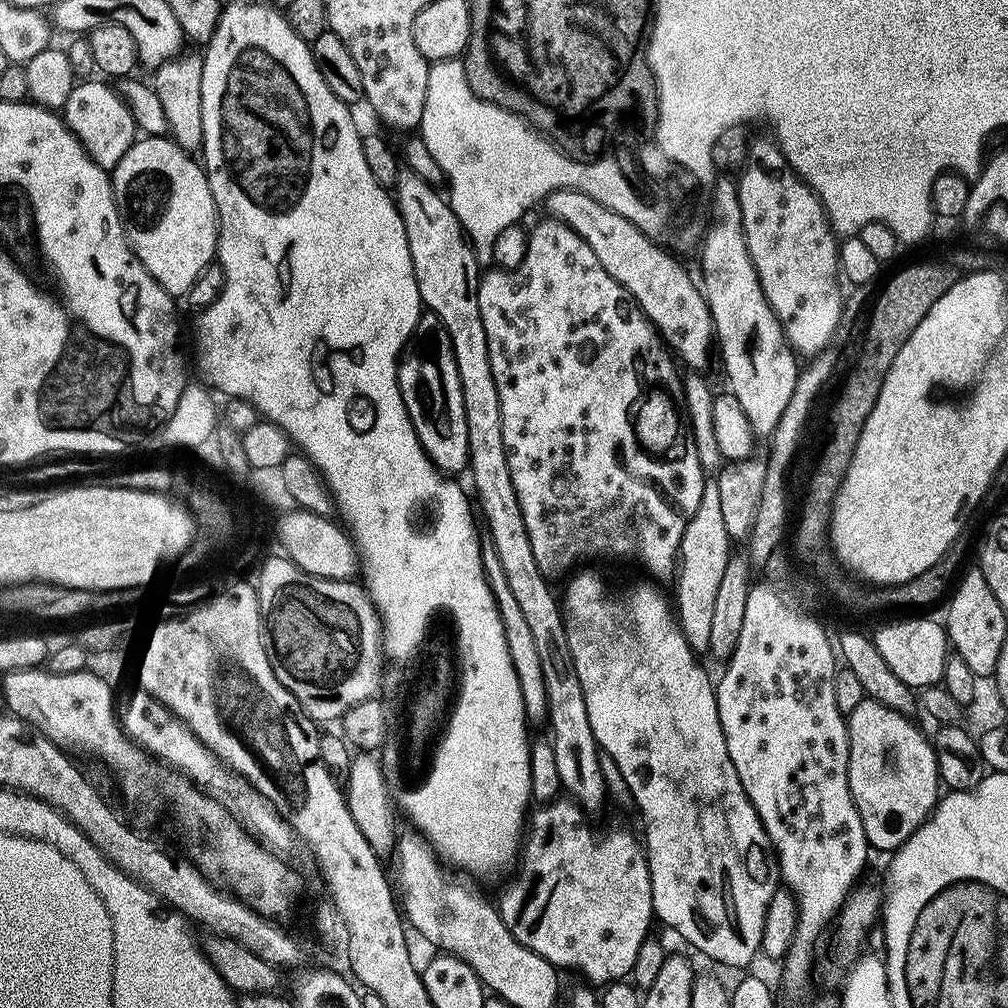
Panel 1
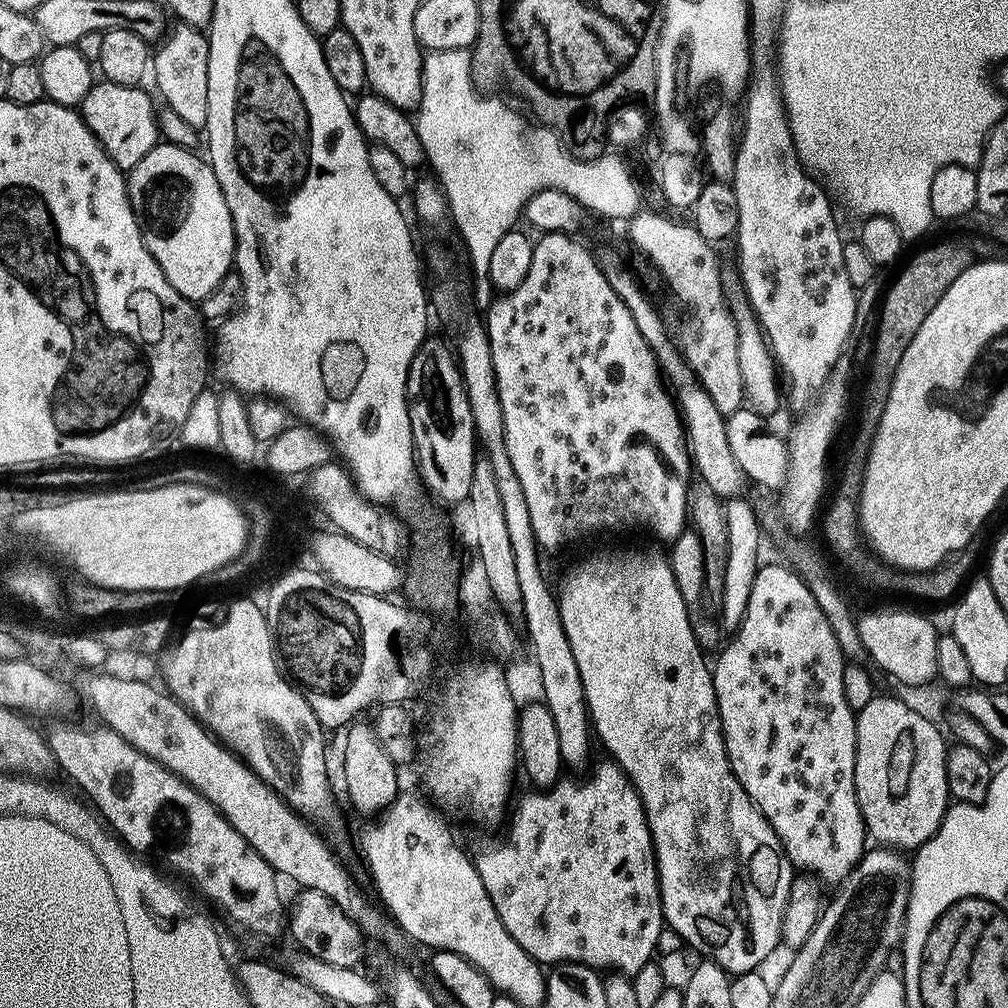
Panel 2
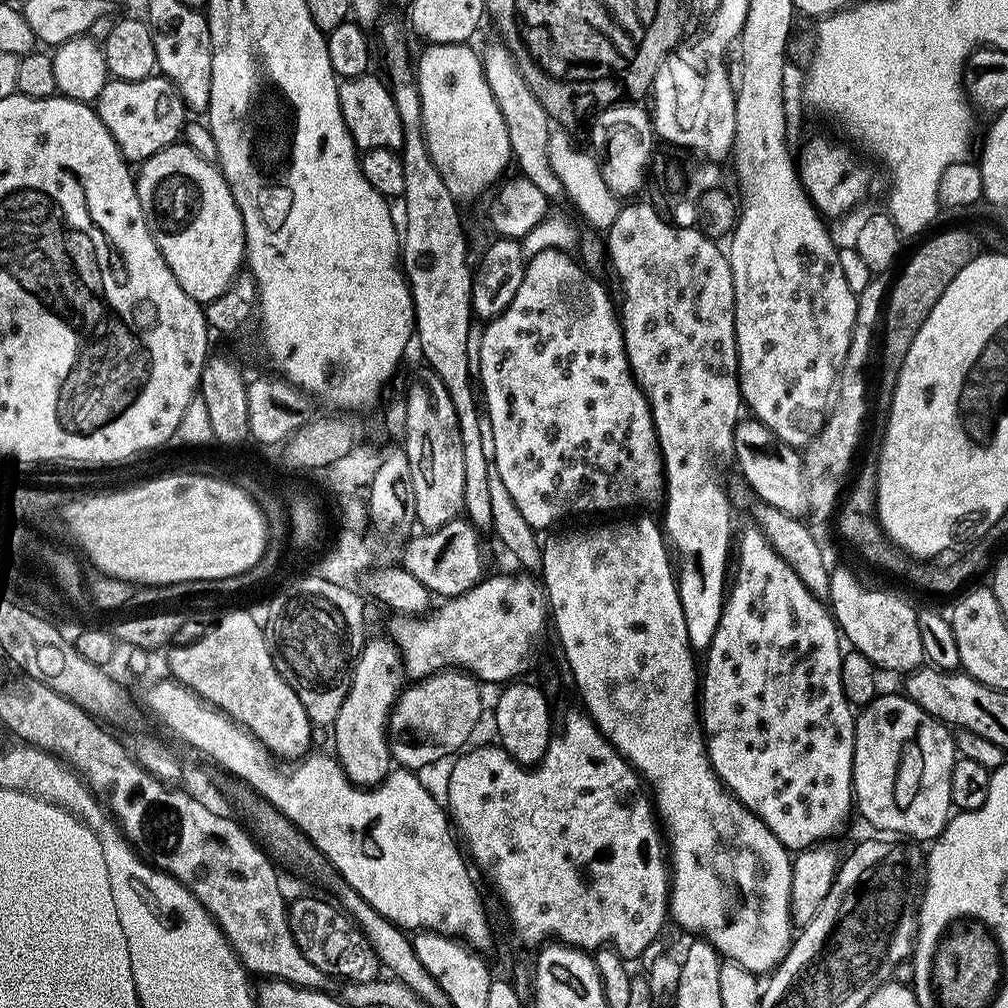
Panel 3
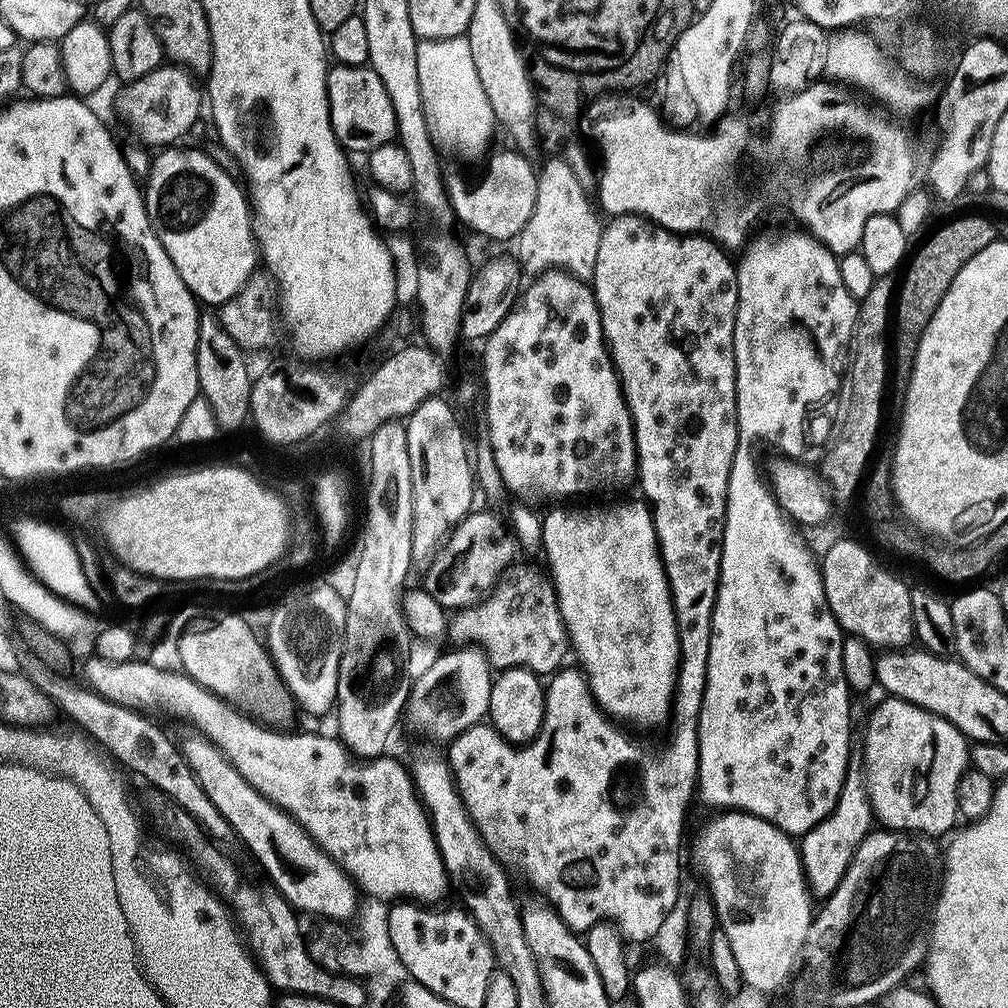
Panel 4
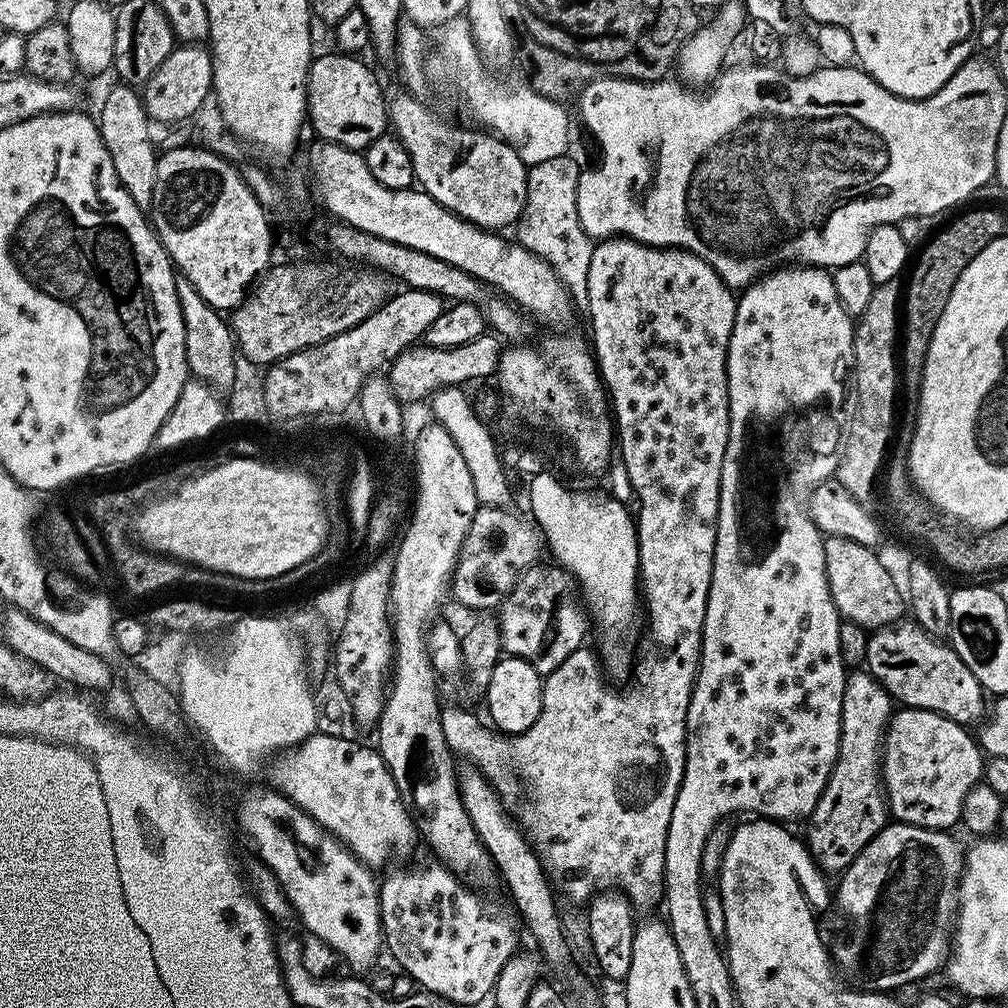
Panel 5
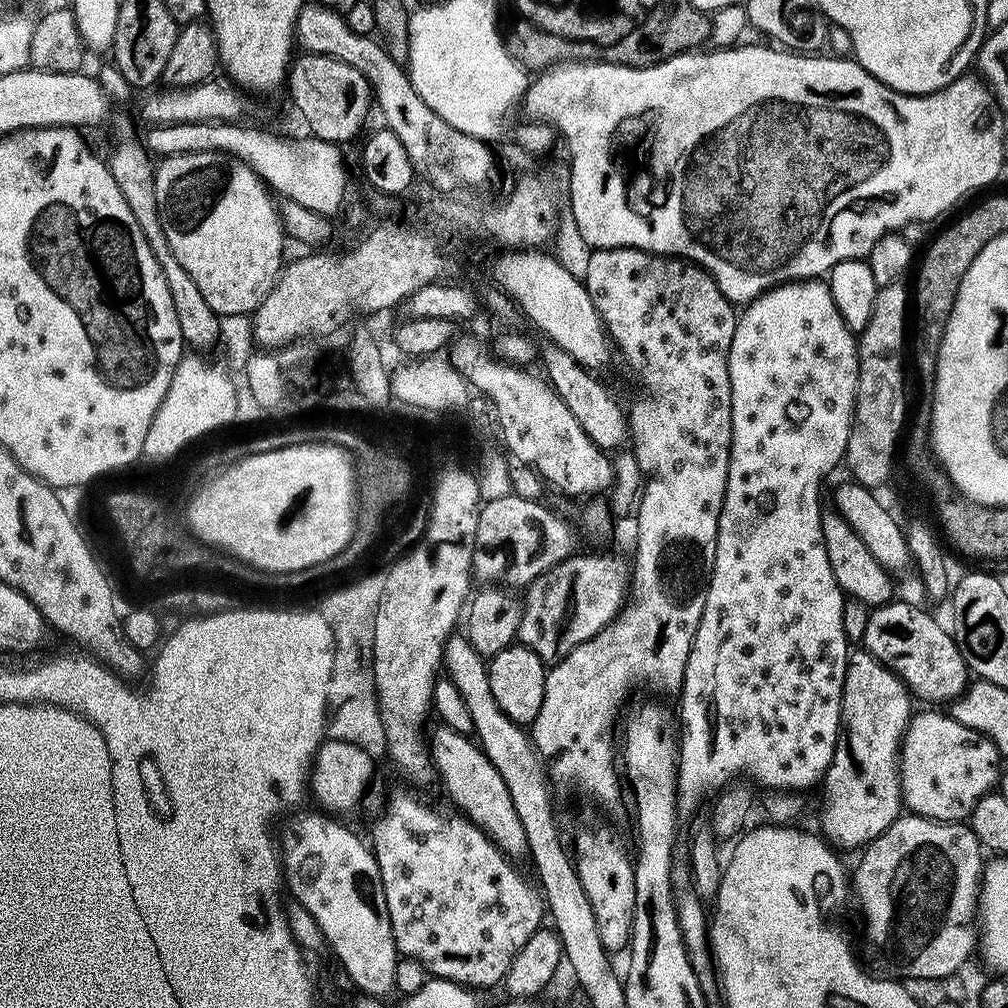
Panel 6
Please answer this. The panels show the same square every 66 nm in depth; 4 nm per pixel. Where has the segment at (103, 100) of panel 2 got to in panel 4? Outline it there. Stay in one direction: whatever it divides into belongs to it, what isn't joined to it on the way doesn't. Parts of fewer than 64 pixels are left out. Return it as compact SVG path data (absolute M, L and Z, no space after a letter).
M171 62L154 69L141 80L125 83L116 100L120 116L132 127L132 132L144 144L172 146L196 124L202 108L202 88L196 85L197 77L186 68Z

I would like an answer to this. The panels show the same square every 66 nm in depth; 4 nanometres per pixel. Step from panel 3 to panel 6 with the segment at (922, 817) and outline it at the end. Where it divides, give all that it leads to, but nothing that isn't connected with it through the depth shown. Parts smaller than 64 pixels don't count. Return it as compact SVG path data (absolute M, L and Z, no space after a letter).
M917 711L908 721L900 741L898 769L900 771L900 799L903 807L911 815L924 816L927 820L943 820L945 822L964 822L972 815L974 805L997 787L997 780L1002 771L1002 757L992 740L981 732L962 726L951 714L944 716L940 712Z

